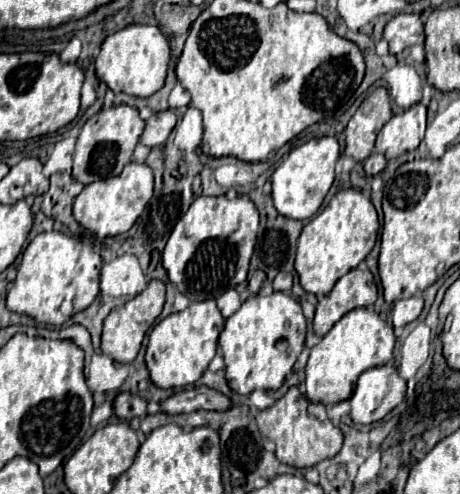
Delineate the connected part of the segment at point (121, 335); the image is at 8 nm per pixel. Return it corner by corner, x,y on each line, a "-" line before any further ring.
152,280
144,292
140,292
136,298
128,300
124,306
114,308
108,314
102,332
102,352
120,364
130,364
138,356
142,340
146,332
152,328
152,324
156,322
156,318
160,316
162,306
164,306
164,282

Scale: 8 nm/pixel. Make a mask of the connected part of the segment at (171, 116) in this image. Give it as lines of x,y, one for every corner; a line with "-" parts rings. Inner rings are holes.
164,110
164,112
152,114
146,120
146,128
144,128
144,134
140,136
140,142
148,148
162,146
166,142
166,138
170,136
174,124
176,124
174,110

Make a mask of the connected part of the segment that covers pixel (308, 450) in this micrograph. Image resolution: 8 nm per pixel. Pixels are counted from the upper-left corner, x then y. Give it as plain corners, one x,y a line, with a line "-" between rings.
292,386
272,408
258,412
256,422
262,436
274,440
276,458
290,466
308,468
322,460
334,458
344,444
342,430
336,428
326,416
326,406
310,402
296,386

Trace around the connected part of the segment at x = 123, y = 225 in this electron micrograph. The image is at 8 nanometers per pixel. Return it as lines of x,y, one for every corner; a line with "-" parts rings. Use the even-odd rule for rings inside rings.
130,162
120,176
98,180
84,186
84,190
74,200
74,218
78,220
80,226
88,228
100,238
124,234
134,226
138,216
146,208
148,200
152,198
152,190
154,190
152,170
146,164

